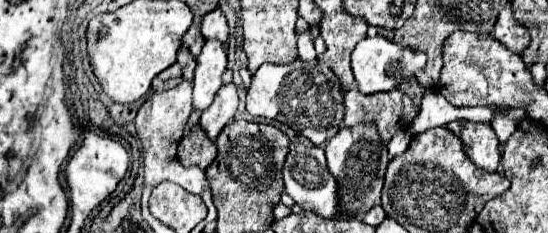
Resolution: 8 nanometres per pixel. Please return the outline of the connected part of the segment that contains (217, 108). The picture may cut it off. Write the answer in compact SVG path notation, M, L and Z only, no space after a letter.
M227 84L227 86L221 86L213 104L203 110L201 114L201 128L207 132L207 136L211 140L215 140L219 136L219 132L225 128L225 124L229 120L233 120L235 112L237 112L237 104L239 104L239 98L237 98L237 88L235 84Z

